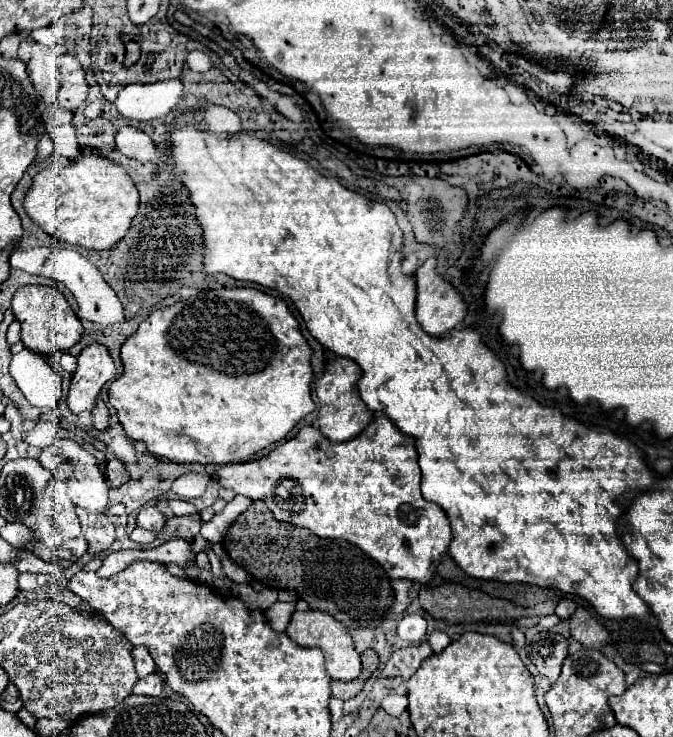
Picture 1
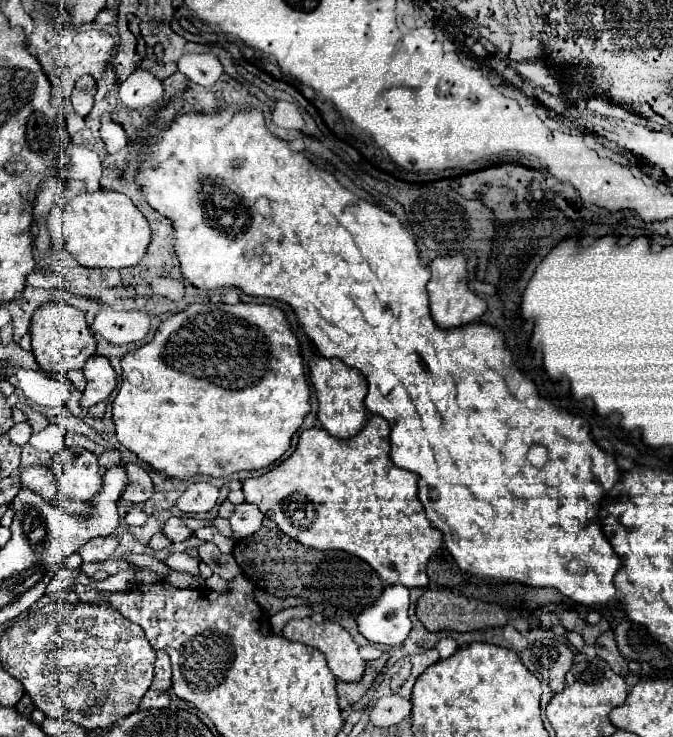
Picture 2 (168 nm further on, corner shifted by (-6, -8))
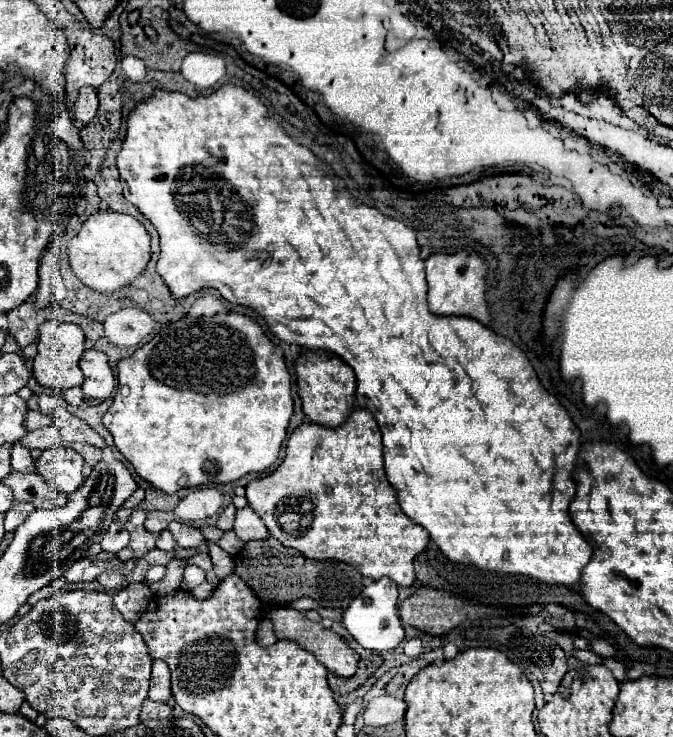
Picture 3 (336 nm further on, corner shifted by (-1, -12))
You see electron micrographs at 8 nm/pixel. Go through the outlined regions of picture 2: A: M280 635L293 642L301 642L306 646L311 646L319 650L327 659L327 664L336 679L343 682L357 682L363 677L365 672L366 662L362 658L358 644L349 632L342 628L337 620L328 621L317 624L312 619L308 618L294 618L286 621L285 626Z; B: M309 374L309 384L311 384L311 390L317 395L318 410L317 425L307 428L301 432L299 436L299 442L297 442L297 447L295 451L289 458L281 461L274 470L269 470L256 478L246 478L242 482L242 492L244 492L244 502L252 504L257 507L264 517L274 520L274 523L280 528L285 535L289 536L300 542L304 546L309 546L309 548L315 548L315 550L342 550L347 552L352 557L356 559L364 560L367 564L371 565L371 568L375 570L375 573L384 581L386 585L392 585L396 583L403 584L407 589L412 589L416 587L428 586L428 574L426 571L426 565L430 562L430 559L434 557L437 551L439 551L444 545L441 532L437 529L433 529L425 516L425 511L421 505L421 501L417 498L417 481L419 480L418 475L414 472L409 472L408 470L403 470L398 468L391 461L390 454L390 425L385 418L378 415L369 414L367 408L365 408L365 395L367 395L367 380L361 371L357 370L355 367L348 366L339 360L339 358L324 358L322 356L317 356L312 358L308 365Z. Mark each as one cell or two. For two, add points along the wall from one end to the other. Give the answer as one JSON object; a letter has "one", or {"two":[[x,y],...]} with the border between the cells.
{"A":"one","B":{"two":[[369,414],[366,422],[353,435],[345,439],[335,437],[319,424]]}}

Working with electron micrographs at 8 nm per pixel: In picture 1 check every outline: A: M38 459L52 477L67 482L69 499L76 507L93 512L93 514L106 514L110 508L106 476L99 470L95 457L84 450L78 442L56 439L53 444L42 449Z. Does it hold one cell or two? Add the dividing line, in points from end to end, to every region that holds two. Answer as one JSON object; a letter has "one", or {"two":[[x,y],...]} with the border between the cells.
{"A":"one"}

